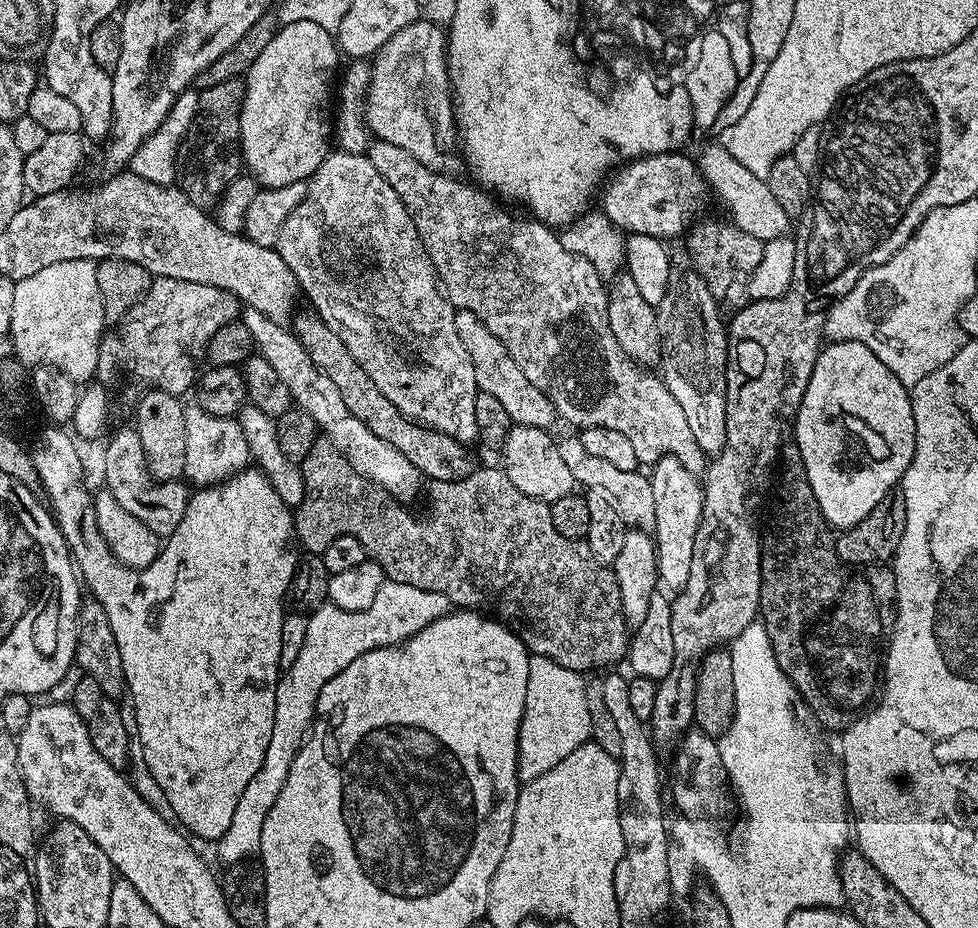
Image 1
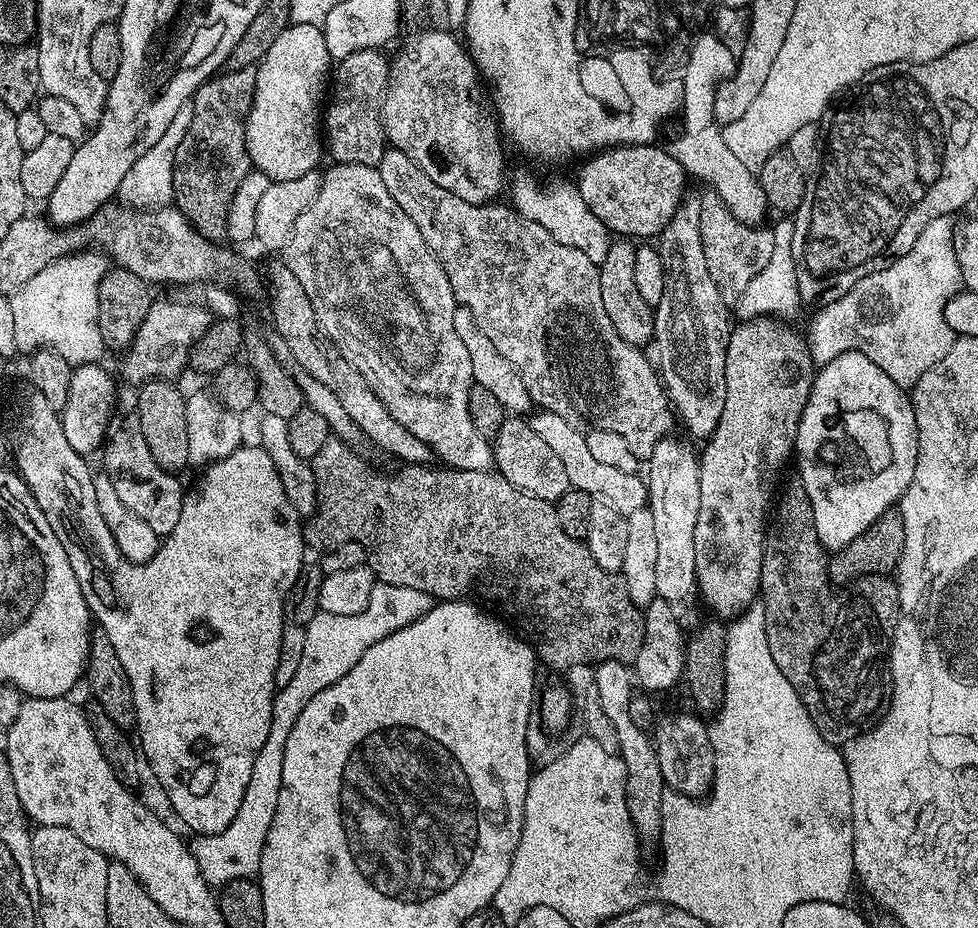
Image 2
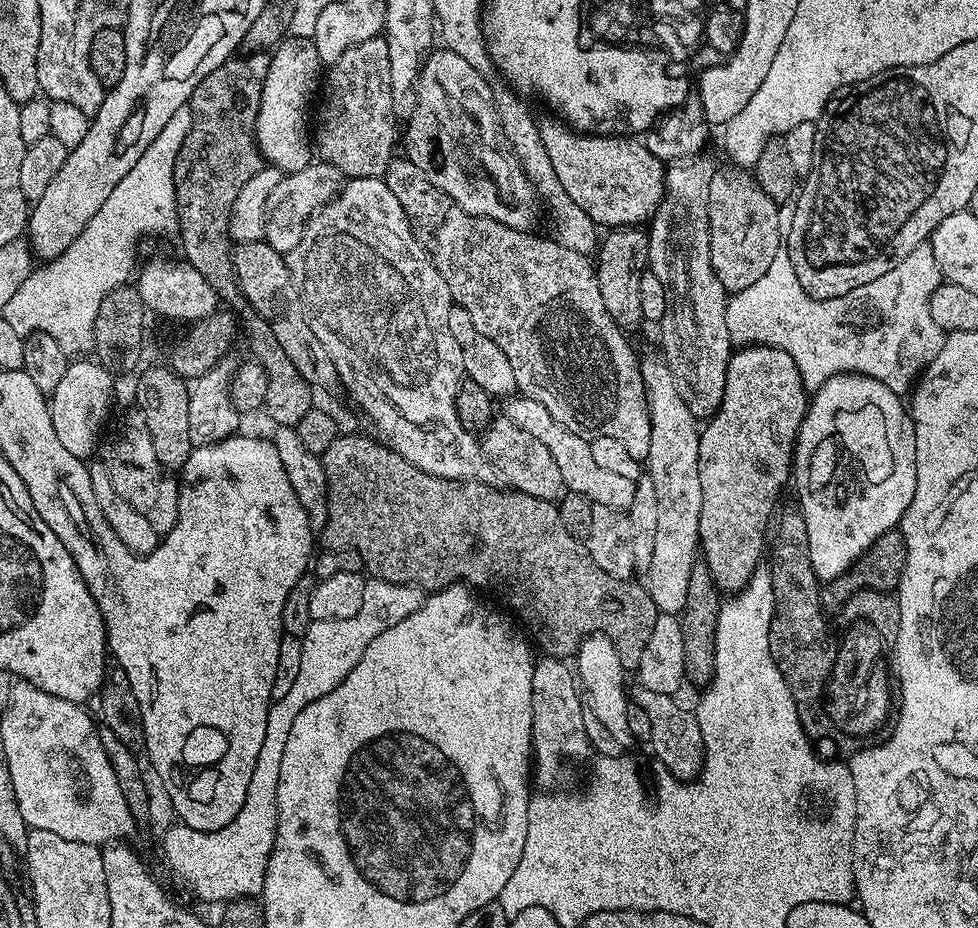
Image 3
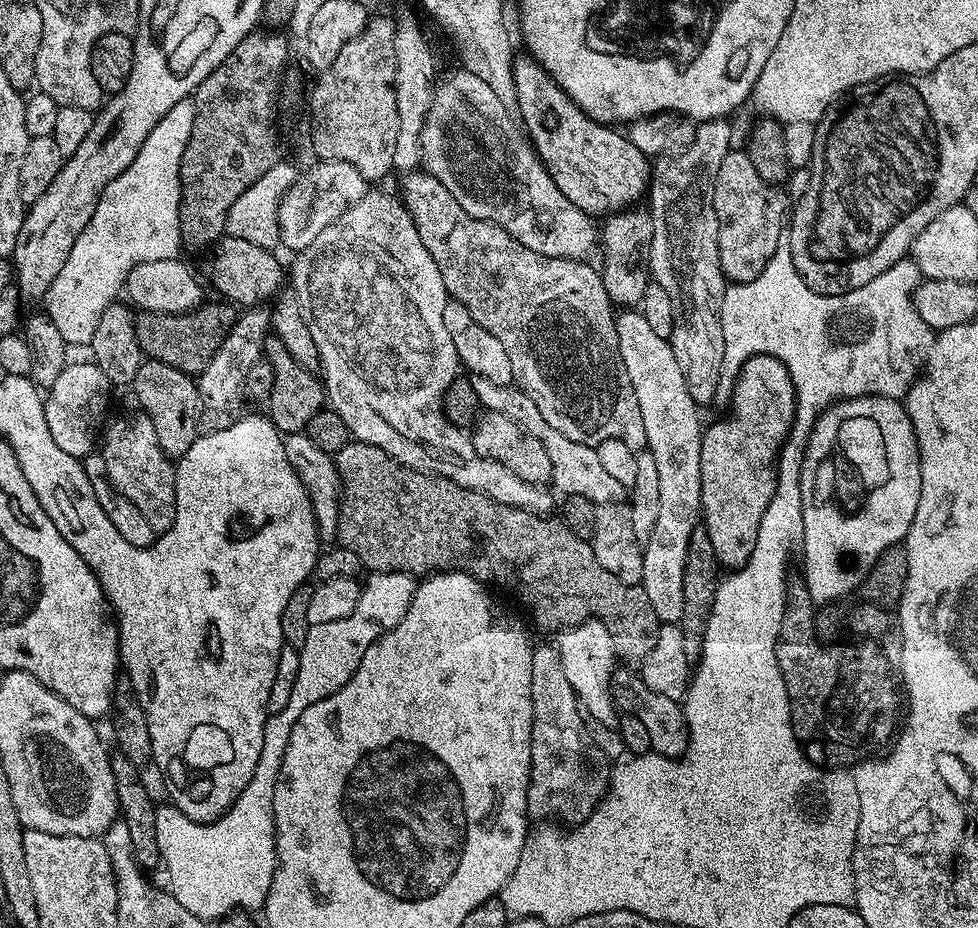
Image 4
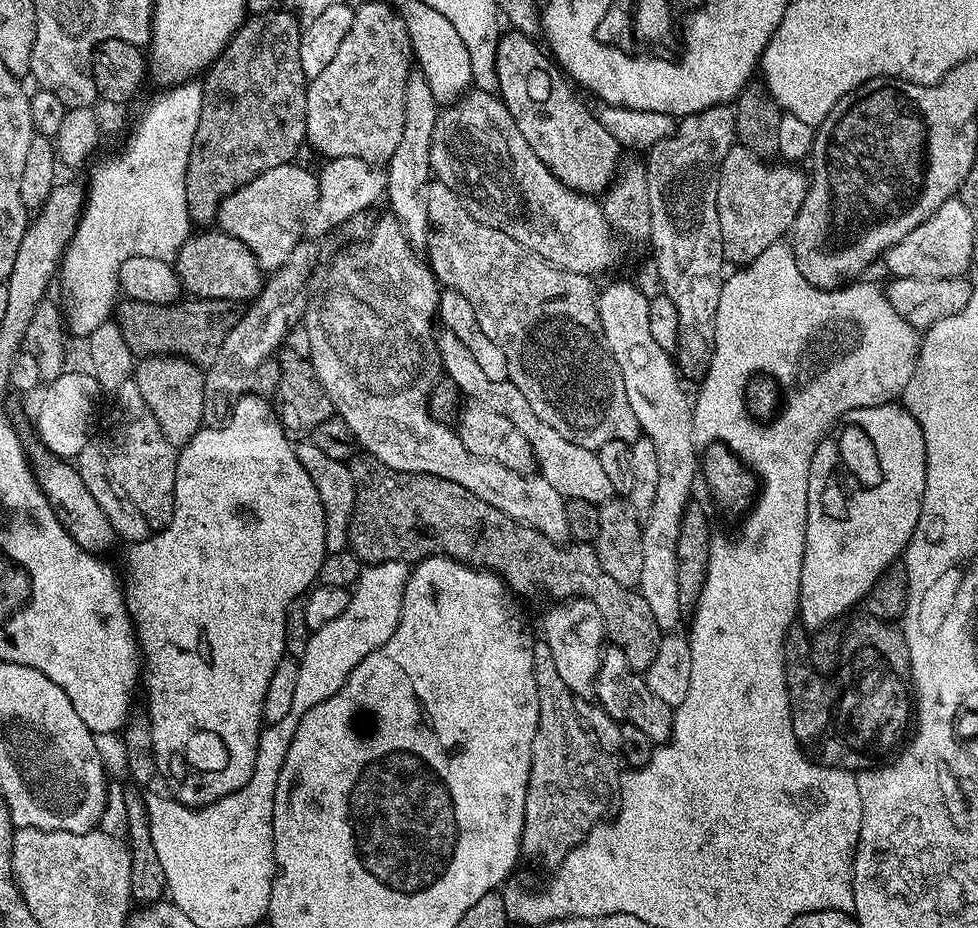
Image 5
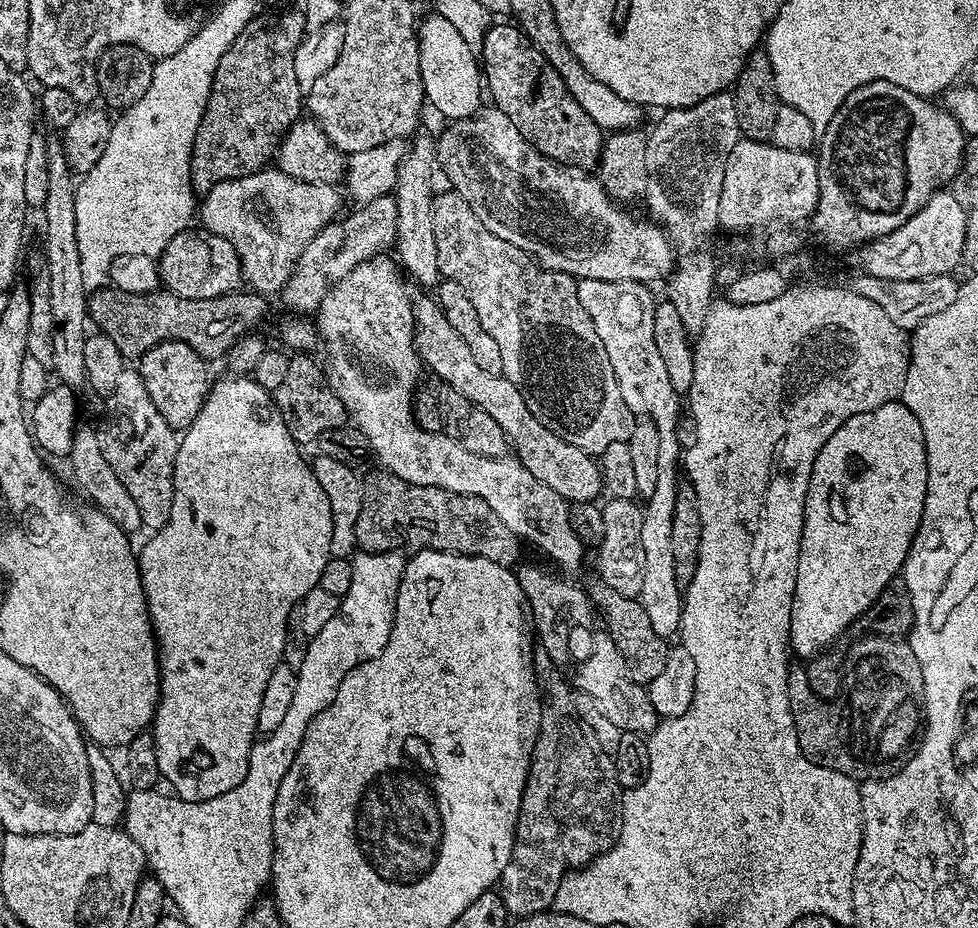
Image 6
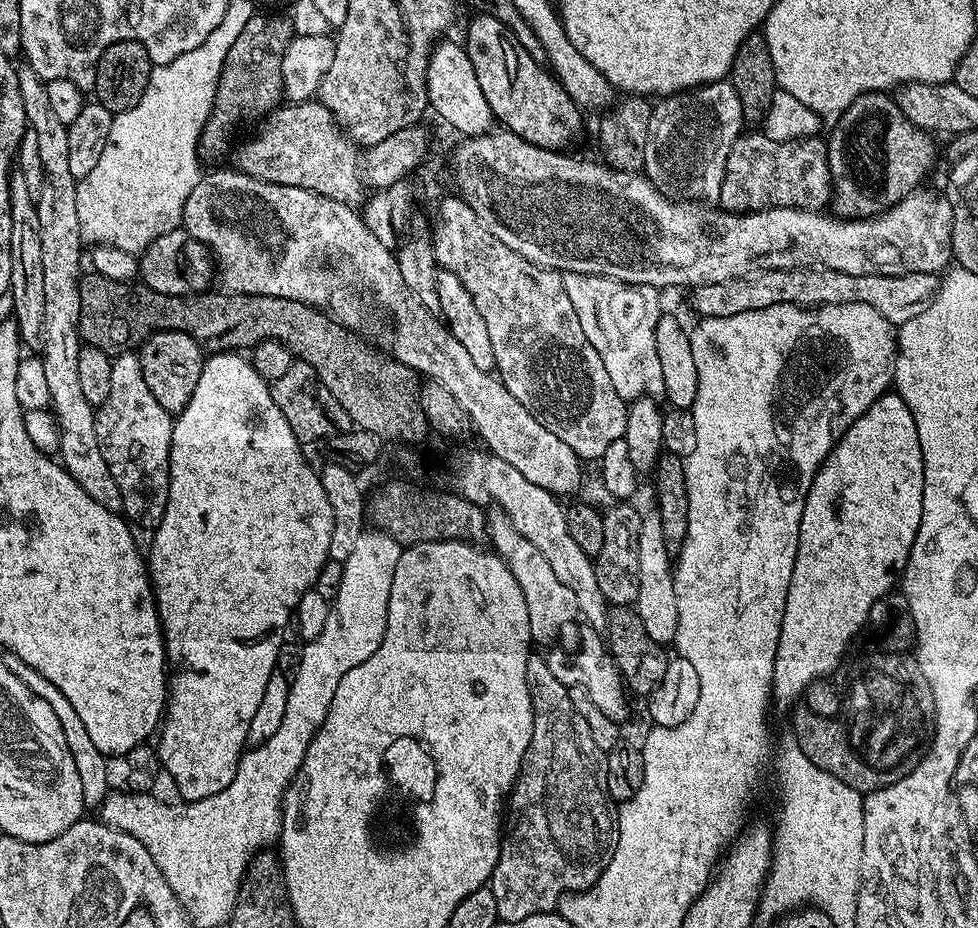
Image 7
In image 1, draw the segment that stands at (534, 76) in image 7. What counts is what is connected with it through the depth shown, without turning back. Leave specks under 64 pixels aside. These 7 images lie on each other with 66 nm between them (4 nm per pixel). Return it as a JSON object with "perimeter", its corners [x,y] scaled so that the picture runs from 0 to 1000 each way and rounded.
{"perimeter":[[[688,162],[672,168],[656,168],[629,182],[616,203],[619,235],[631,248],[638,249],[639,246],[639,251],[671,254],[680,261],[686,260],[686,254],[697,254],[700,248],[707,247],[720,224],[720,206],[723,208],[726,202],[713,173],[699,166]]]}

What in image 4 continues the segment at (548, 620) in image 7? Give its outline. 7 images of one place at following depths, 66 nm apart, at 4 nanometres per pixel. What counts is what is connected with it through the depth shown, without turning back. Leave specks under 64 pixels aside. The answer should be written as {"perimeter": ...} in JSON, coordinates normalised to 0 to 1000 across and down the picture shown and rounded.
{"perimeter":[[[597,668],[593,672],[586,672],[584,677],[576,678],[571,689],[573,691],[567,691],[566,697],[575,709],[575,723],[589,745],[594,764],[604,775],[616,778],[622,784],[630,784],[632,764],[626,754],[626,726],[632,719],[632,708],[624,679],[620,679],[613,668]]]}

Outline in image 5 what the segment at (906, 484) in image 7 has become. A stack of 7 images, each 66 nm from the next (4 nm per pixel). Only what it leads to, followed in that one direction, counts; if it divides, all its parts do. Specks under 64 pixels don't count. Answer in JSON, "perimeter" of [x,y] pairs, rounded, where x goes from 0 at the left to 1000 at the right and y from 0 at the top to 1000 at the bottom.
{"perimeter":[[[919,434],[869,442],[843,469],[828,498],[824,593],[820,601],[816,656],[818,672],[836,673],[843,664],[855,664],[859,655],[867,655],[867,651],[896,625],[900,612],[915,608],[923,600],[935,567],[939,567],[946,524],[947,476],[943,472],[943,459],[939,459],[936,450]]]}

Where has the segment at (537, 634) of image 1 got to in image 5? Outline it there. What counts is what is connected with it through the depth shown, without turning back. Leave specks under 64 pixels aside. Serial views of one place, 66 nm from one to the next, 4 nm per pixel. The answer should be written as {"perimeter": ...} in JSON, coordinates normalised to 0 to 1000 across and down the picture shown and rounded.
{"perimeter":[[[375,489],[365,490],[358,503],[364,525],[364,540],[360,560],[357,563],[355,589],[373,609],[400,603],[428,606],[437,599],[459,599],[481,612],[506,616],[529,640],[556,634],[557,640],[569,642],[564,644],[570,648],[582,644],[602,647],[607,649],[607,653],[611,653],[618,664],[621,689],[638,702],[647,722],[657,726],[663,723],[665,713],[669,713],[677,679],[673,670],[669,670],[669,662],[665,662],[661,644],[656,644],[650,634],[641,634],[628,627],[628,623],[624,623],[624,619],[616,614],[616,606],[611,606],[611,597],[606,587],[585,584],[578,588],[558,580],[558,575],[550,575],[550,571],[531,565],[526,558],[513,554],[513,550],[501,545],[501,541],[493,541],[493,537],[481,532],[476,524],[468,524],[468,519],[460,519],[456,515],[426,509],[408,509]]]}

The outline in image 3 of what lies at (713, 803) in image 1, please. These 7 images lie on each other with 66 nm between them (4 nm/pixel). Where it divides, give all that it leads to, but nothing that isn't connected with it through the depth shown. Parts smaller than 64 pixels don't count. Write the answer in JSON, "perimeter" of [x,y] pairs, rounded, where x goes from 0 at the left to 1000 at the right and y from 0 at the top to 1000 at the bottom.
{"perimeter":[[[651,740],[648,756],[661,765],[661,774],[665,774],[665,795],[662,801],[667,805],[669,814],[675,818],[680,833],[694,841],[707,843],[716,834],[720,824],[720,801],[718,787],[712,777],[711,766],[698,763],[691,750],[673,748],[669,744]]]}

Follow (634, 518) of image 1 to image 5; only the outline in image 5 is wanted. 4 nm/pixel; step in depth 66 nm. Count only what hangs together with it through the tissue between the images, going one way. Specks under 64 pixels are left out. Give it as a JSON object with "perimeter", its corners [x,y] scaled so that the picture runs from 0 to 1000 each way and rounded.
{"perimeter":[[[457,356],[451,359],[446,366],[446,378],[450,386],[453,404],[459,405],[480,432],[513,446],[513,450],[521,450],[521,455],[526,455],[526,459],[530,459],[530,463],[538,468],[538,476],[542,476],[548,490],[547,503],[551,512],[556,513],[558,519],[562,519],[562,524],[571,528],[571,532],[583,539],[598,539],[610,545],[627,538],[628,531],[624,524],[624,515],[616,506],[616,498],[611,498],[606,484],[591,481],[575,472],[571,463],[562,463],[562,459],[558,459],[558,455],[551,453],[546,442],[542,442],[542,433],[538,433],[530,416],[526,416],[520,408],[497,407],[497,402],[489,395],[489,390],[485,390],[485,386],[481,386],[481,377],[472,373],[470,365]]]}

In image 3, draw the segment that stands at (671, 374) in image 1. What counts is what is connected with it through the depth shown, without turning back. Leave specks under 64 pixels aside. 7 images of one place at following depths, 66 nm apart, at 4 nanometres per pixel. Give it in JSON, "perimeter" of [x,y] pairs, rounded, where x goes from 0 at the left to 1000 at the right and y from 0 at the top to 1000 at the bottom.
{"perimeter":[[[713,166],[702,170],[696,170],[682,178],[679,186],[679,211],[675,214],[675,221],[671,227],[671,232],[665,238],[665,245],[662,247],[663,252],[663,289],[677,304],[677,308],[681,313],[681,321],[683,322],[683,333],[678,345],[673,350],[675,357],[675,375],[679,389],[685,394],[685,403],[689,403],[689,416],[693,420],[693,425],[697,425],[697,433],[701,433],[701,438],[706,442],[706,446],[711,448],[713,454],[723,454],[734,442],[734,438],[738,433],[738,425],[742,416],[742,399],[744,398],[744,388],[751,378],[751,372],[746,364],[746,356],[742,356],[742,330],[744,329],[744,319],[741,316],[738,304],[734,304],[734,295],[730,295],[730,287],[726,282],[726,231],[724,230],[724,219],[726,218],[726,192],[732,186],[733,178],[728,177],[728,172],[724,166]]]}

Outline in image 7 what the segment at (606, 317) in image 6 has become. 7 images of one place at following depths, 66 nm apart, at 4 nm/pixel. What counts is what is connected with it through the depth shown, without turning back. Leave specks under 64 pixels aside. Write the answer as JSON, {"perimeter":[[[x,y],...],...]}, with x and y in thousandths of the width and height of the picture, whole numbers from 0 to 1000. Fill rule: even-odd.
{"perimeter":[[[578,293],[576,300],[587,338],[595,347],[595,360],[611,377],[628,420],[639,433],[654,427],[678,428],[677,394],[673,391],[673,373],[669,373],[669,356],[677,338],[676,316],[663,306],[641,306],[607,295]],[[670,554],[660,555],[654,561],[652,571],[652,644],[648,652],[652,666],[656,666],[656,676],[661,683],[669,688],[669,692],[680,696],[686,695],[691,688],[693,679],[693,644],[689,644],[689,623],[687,614],[689,611],[688,600],[685,598],[685,587],[681,584],[681,575],[677,575],[677,563]]]}

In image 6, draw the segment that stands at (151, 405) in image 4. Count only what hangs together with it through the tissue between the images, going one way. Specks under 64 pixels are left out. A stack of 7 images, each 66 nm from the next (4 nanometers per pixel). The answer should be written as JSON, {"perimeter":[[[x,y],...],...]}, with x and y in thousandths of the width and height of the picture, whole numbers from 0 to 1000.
{"perimeter":[[[162,369],[143,384],[141,400],[149,416],[149,425],[153,425],[153,433],[162,438],[162,446],[170,450],[177,463],[193,461],[204,445],[215,417],[213,397],[214,389],[208,388],[201,379],[194,377],[190,369]]]}

